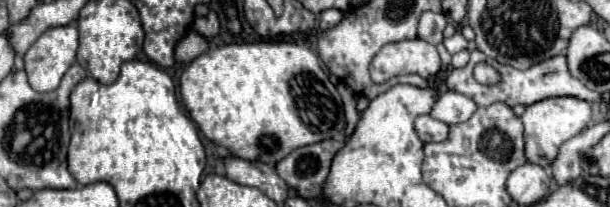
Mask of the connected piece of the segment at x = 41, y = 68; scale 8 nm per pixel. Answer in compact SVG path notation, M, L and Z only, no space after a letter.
M75 25L47 29L25 53L29 85L37 93L55 91L67 69L75 63L77 47L79 31Z

